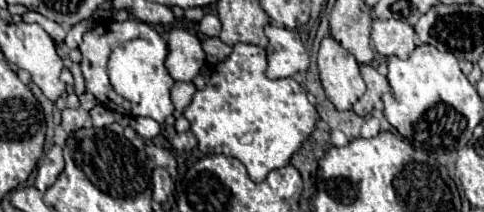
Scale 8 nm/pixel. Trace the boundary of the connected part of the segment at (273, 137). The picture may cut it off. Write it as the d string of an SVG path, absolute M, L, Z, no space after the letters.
M238 43L232 55L214 67L214 73L204 89L194 93L192 103L184 109L184 117L190 121L190 129L198 139L198 149L204 155L236 157L248 169L252 181L260 183L272 169L288 165L290 157L310 137L316 125L316 109L310 105L306 93L294 79L268 79L266 77L266 51L256 45Z

